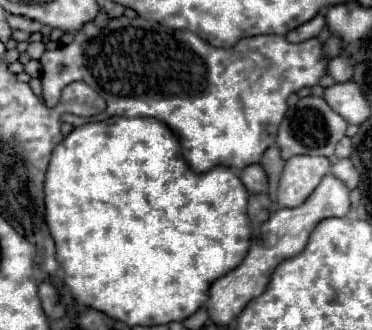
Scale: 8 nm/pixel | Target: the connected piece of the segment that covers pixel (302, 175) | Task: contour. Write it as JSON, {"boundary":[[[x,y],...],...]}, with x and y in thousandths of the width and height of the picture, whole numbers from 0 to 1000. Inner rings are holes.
{"boundary":[[[796,470],[774,482],[747,555],[747,627],[806,627],[806,615],[855,567],[860,542],[887,524],[887,506],[892,488],[882,476]]]}

